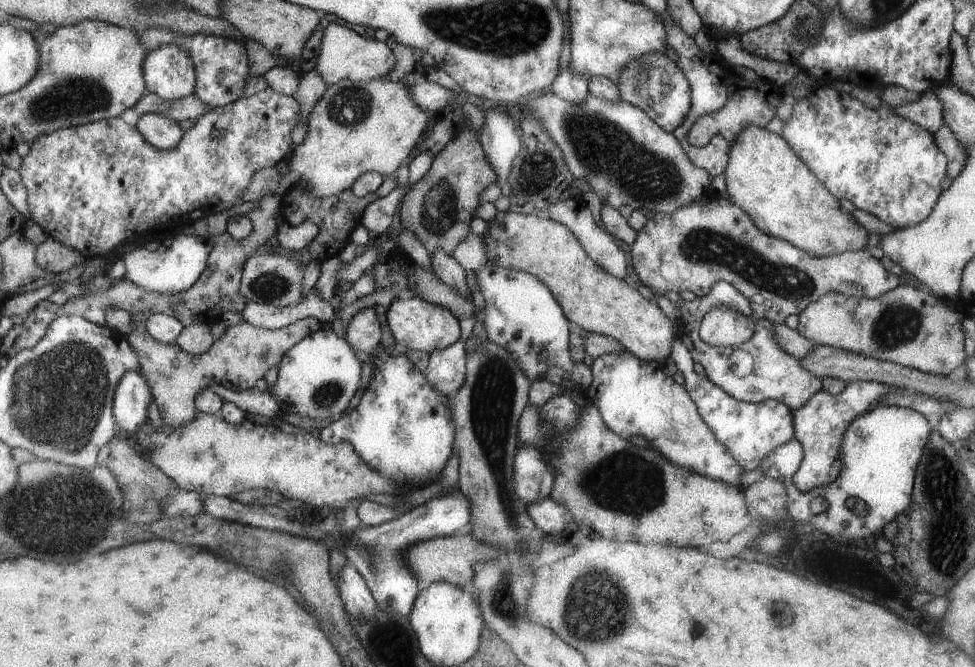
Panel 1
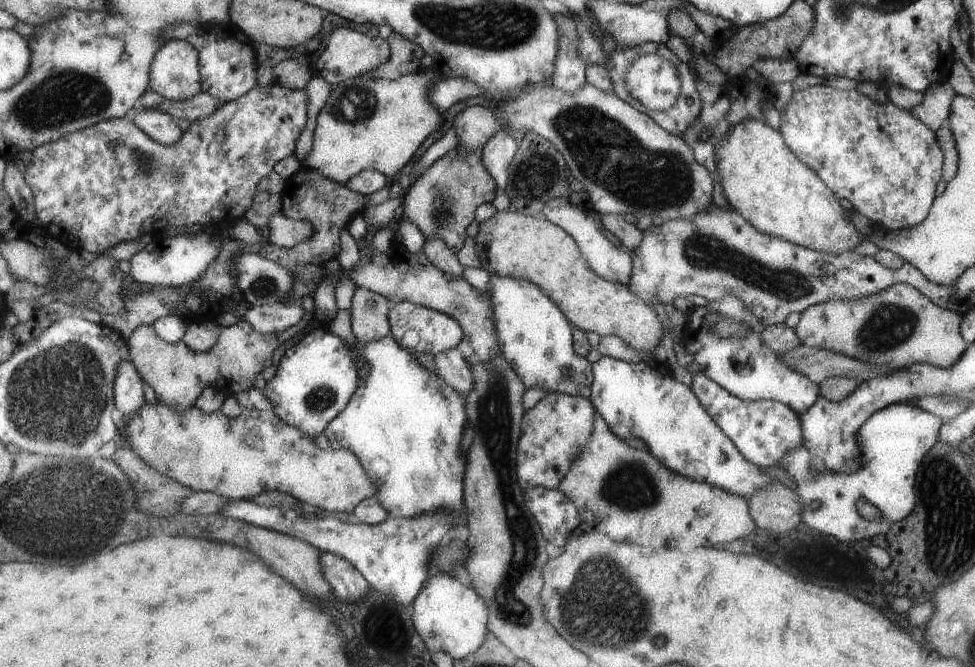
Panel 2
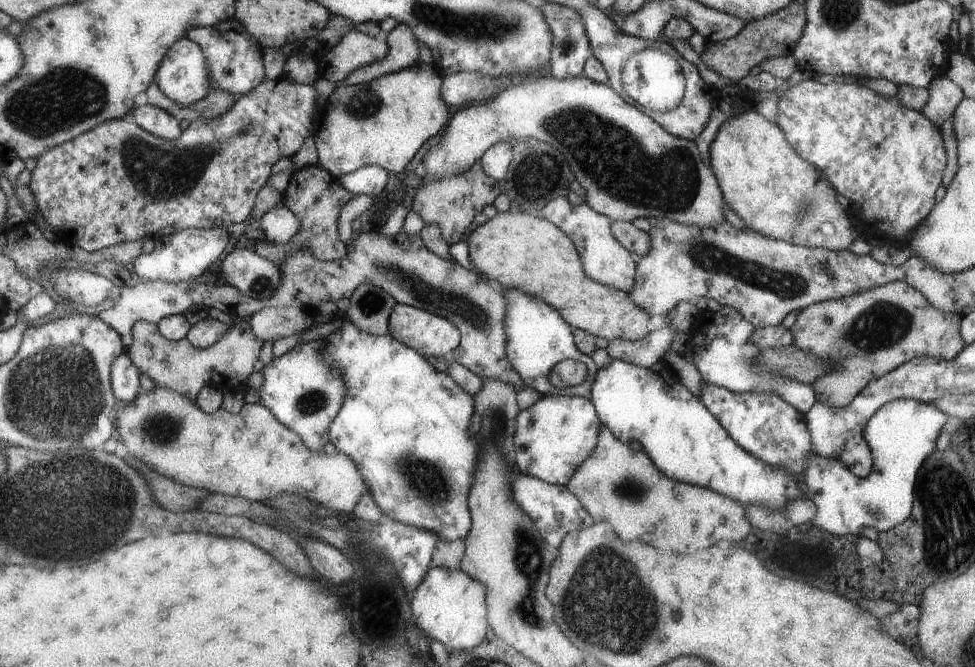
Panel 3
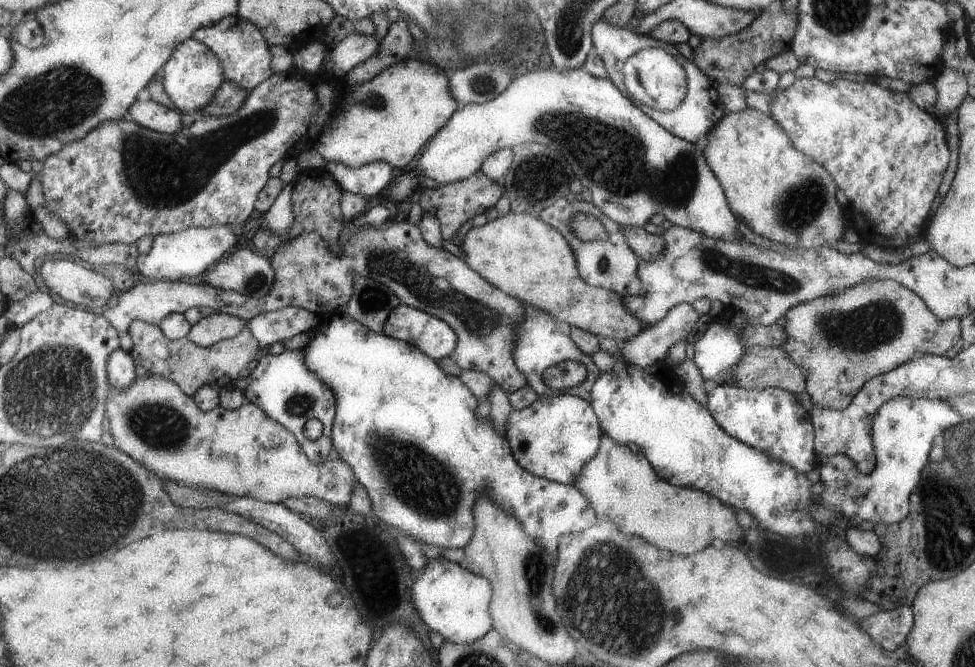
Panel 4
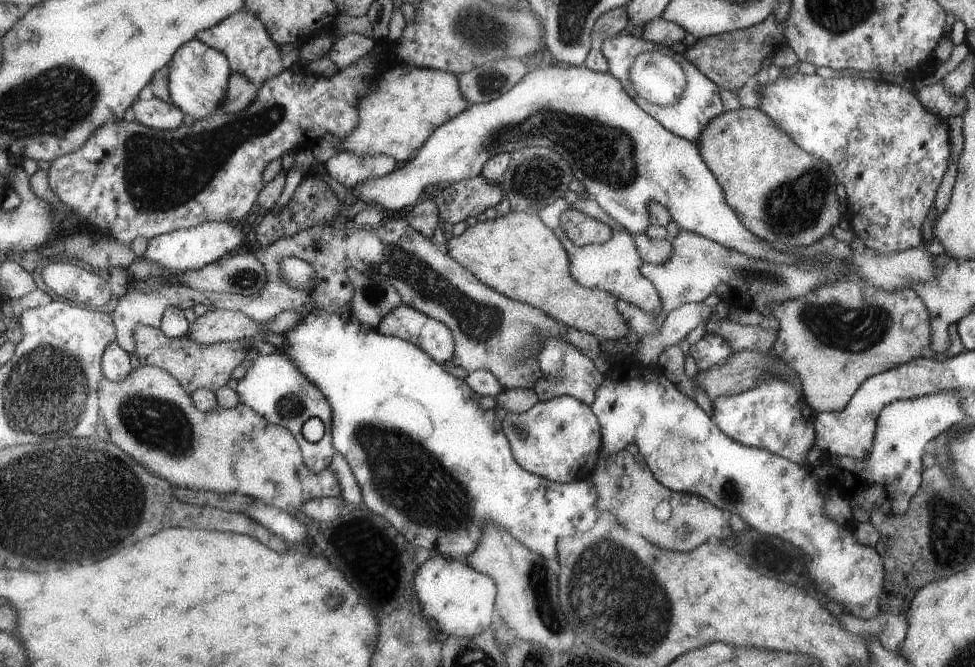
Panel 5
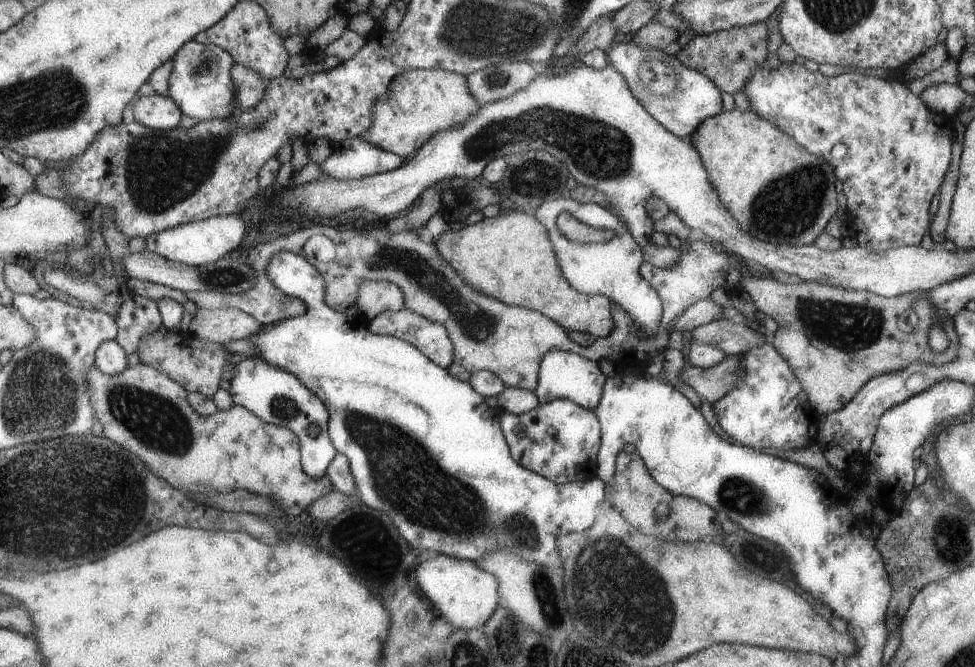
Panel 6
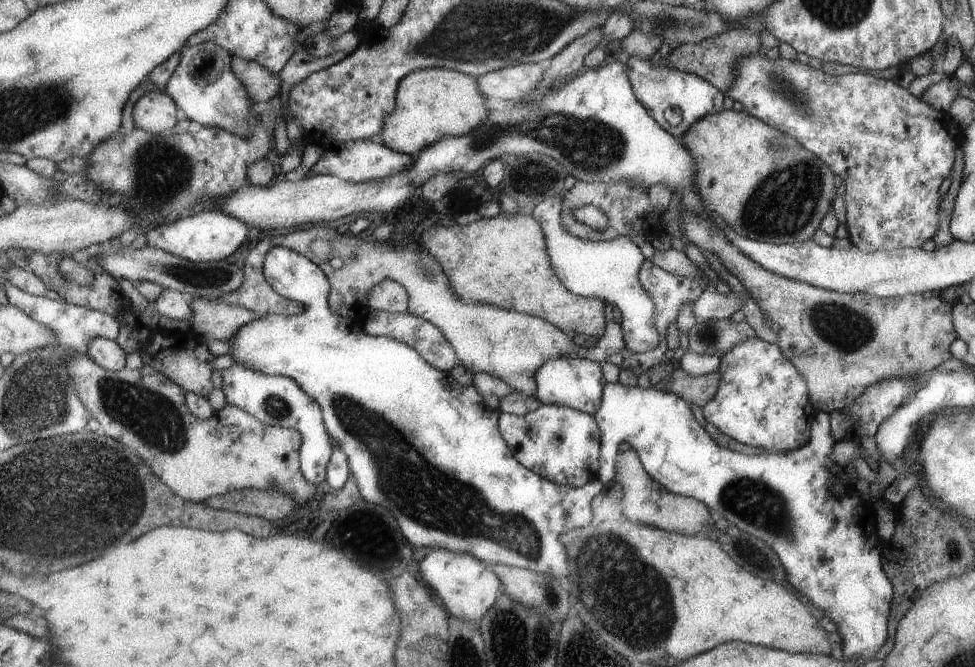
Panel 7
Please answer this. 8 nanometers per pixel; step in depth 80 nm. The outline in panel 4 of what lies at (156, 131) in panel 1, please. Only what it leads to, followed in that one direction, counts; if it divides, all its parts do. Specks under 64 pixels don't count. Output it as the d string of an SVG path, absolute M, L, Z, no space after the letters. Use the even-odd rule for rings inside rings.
M152 98L136 101L129 112L136 123L160 133L175 135L184 129L181 111L163 106Z

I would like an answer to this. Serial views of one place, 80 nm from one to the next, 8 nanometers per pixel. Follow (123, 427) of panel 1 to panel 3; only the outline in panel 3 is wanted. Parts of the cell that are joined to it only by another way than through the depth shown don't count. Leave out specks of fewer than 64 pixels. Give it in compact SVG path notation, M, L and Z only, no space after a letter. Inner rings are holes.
M128 352L117 358L112 366L112 385L119 400L134 401L142 389L141 382L139 382L140 372Z

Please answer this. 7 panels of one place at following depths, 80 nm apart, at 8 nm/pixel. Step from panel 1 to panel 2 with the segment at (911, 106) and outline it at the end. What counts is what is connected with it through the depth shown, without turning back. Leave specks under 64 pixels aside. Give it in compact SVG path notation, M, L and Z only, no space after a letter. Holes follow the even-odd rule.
M946 80L929 85L923 93L924 99L909 112L935 132L947 120L953 98L957 94Z

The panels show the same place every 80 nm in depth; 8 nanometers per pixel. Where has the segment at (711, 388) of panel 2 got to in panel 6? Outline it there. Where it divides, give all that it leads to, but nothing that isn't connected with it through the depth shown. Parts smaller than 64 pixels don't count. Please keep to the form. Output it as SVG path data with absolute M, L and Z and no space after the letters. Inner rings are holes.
M771 342L737 355L743 358L743 376L735 388L713 403L719 428L731 441L756 450L793 450L816 443L818 415L810 407L801 383Z

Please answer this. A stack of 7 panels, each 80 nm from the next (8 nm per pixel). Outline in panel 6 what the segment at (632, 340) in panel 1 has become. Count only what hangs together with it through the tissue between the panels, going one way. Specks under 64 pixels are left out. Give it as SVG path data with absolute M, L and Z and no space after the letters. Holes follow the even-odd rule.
M512 210L500 212L495 218L449 228L439 234L436 242L433 240L432 244L436 244L437 251L443 256L445 262L451 263L453 270L457 270L461 280L465 280L469 286L473 286L473 290L477 290L479 294L491 296L499 302L505 302L507 306L519 306L526 310L539 312L559 324L567 332L578 331L591 334L596 338L605 338L615 328L612 303L605 296L582 294L569 286L561 272L561 266L557 266L557 254L553 250L548 231L533 215Z

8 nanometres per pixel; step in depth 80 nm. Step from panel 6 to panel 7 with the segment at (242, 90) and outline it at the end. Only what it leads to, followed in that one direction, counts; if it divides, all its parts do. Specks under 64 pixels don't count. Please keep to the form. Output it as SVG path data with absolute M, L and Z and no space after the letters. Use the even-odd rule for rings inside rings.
M231 56L230 61L233 74L247 87L248 95L257 107L278 96L280 79L260 63L236 56Z

